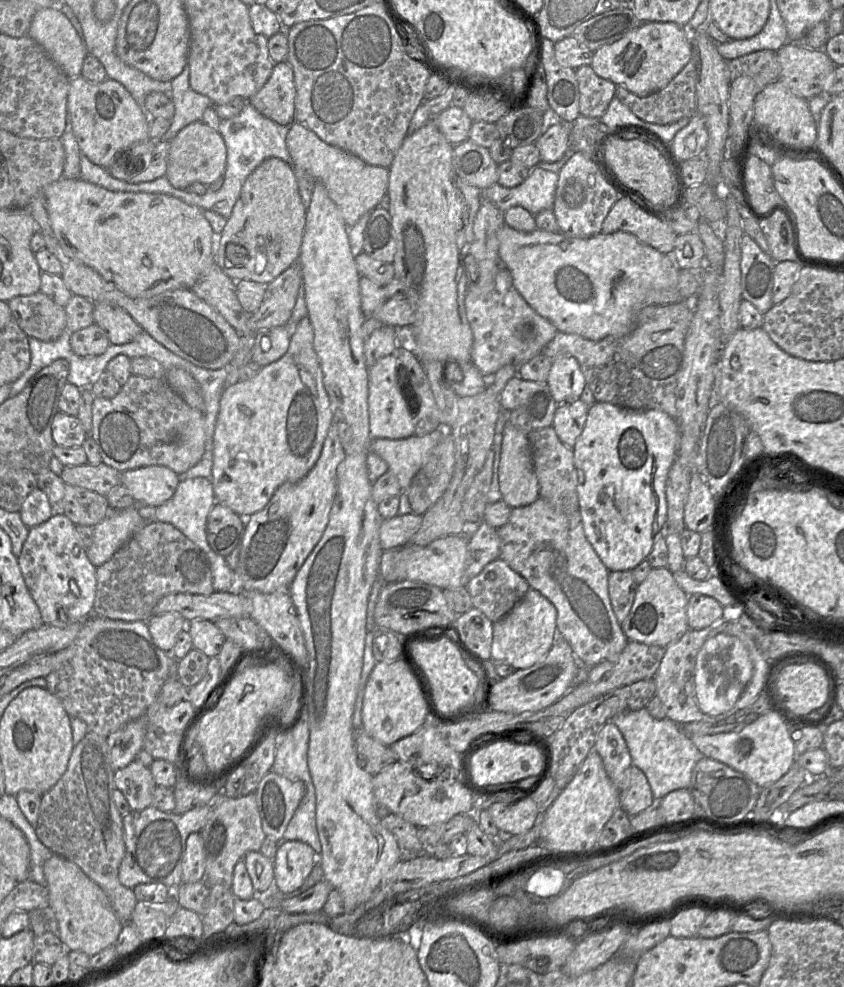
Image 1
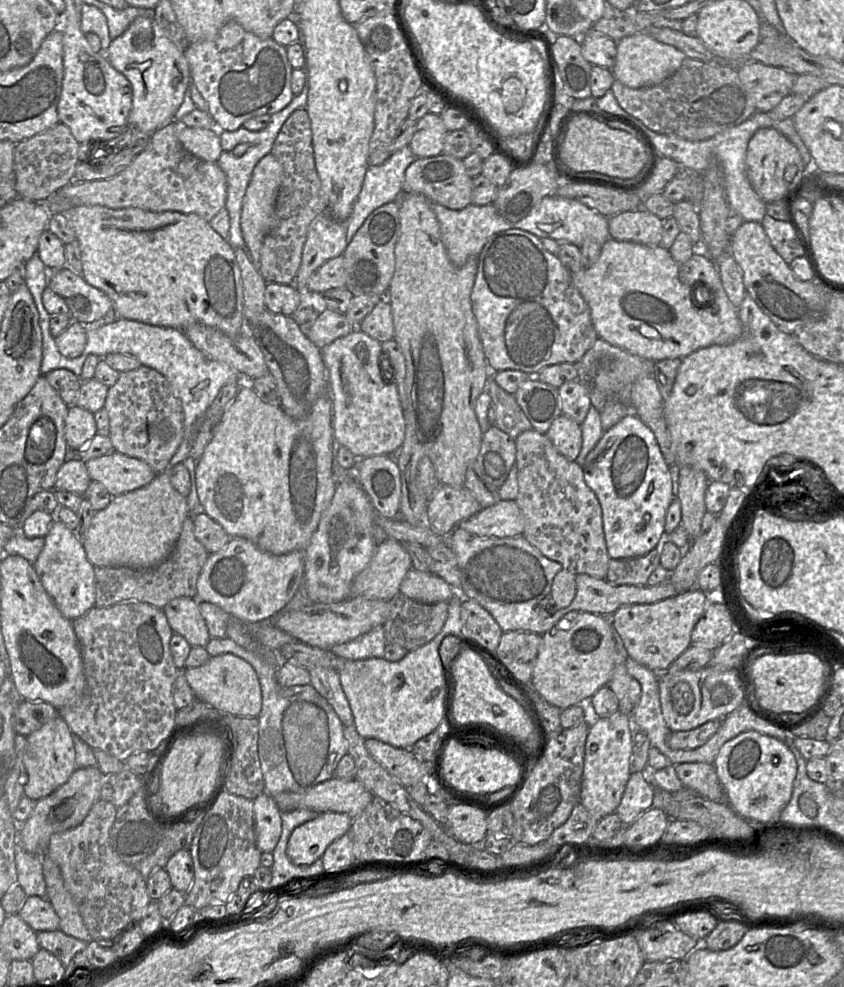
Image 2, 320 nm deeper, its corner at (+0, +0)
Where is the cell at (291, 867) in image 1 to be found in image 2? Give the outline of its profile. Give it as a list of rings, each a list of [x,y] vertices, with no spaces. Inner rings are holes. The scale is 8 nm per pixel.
[[[328,812],[296,827],[286,848],[290,861],[296,866],[312,865],[330,844],[349,831],[352,820],[347,814]]]

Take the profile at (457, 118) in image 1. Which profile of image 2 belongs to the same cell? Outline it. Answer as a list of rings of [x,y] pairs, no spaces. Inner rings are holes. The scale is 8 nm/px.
[[[428,112],[417,120],[409,147],[416,158],[428,158],[443,153],[444,138],[448,133],[439,115]]]

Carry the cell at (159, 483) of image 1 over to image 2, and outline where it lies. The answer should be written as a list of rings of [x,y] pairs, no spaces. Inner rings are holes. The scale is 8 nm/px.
[[[116,451],[85,464],[91,481],[102,484],[112,498],[147,485],[158,474],[144,461]]]

